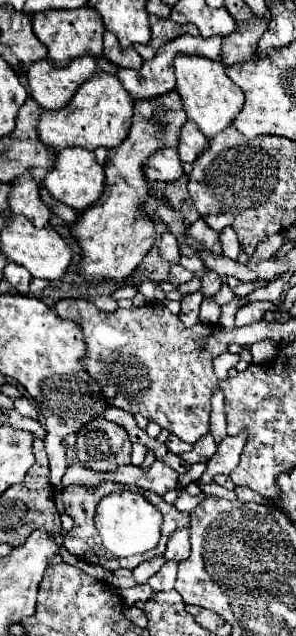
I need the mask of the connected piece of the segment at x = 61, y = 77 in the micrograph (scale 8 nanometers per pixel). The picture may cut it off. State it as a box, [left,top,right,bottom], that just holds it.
[28,57,96,109]

